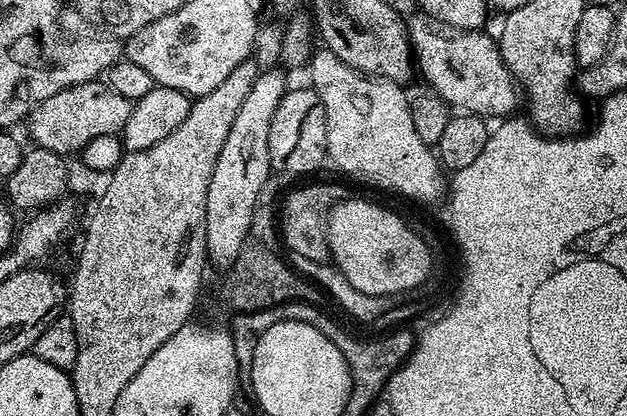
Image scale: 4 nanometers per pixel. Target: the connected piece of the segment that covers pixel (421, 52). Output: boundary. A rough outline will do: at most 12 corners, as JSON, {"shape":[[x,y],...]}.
{"shape":[[427,16],[406,25],[427,89],[465,114],[511,115],[497,39]]}

